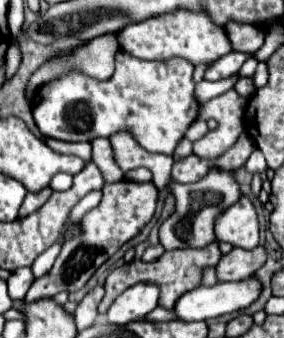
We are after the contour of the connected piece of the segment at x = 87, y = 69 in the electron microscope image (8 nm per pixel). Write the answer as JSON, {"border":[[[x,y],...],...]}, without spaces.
{"border":[[[107,34],[95,40],[89,40],[87,44],[71,50],[69,54],[55,56],[47,60],[39,70],[33,72],[33,76],[27,82],[25,94],[35,96],[43,84],[57,80],[59,76],[65,76],[67,72],[83,72],[85,76],[107,80],[115,72],[115,52],[117,50],[119,50],[117,36]]]}

